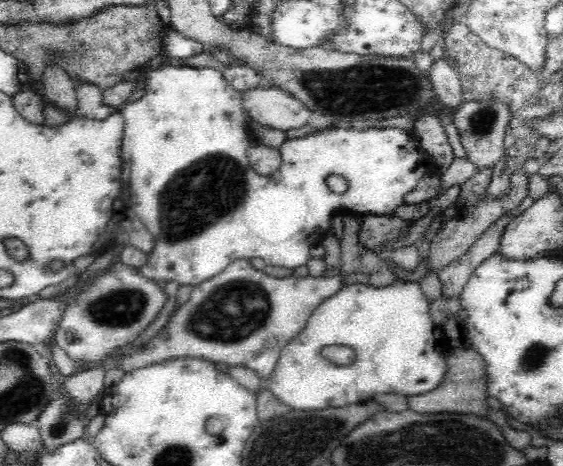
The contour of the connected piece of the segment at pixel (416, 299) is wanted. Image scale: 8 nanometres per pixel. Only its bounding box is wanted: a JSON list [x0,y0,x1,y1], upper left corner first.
[260,282,449,410]

